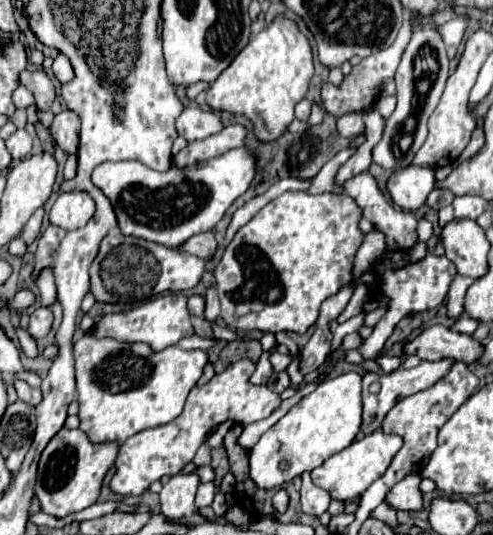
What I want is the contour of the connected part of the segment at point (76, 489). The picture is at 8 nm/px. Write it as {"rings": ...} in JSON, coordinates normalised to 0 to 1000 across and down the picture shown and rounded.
{"rings":[[[128,798],[83,847],[71,907],[71,925],[79,929],[83,955],[132,966],[189,944],[205,921],[205,907],[221,873],[229,873],[237,858],[237,847],[241,828],[185,828],[172,806]]]}

